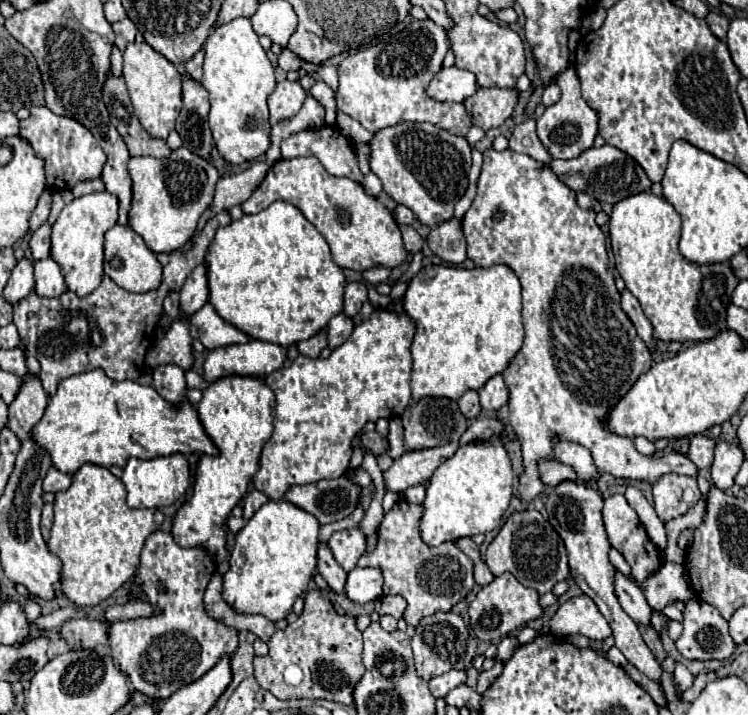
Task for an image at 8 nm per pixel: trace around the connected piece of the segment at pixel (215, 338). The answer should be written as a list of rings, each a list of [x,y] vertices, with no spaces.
[[[206,303],[190,317],[190,333],[194,339],[200,339],[208,351],[216,347],[252,341],[246,333],[236,329],[232,323],[224,321],[210,303]]]

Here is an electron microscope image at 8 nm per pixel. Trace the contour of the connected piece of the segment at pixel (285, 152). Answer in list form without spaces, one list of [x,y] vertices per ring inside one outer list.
[[[326,125],[322,129],[306,129],[300,133],[292,133],[282,141],[282,159],[310,155],[318,157],[330,175],[352,177],[358,183],[364,181],[364,175],[358,169],[354,147],[338,127]]]

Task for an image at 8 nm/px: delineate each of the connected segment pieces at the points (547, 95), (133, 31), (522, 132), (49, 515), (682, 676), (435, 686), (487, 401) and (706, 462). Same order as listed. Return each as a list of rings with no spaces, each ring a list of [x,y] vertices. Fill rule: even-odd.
[[[556,83],[544,87],[544,93],[542,93],[542,103],[548,107],[548,105],[554,105],[556,101],[560,99],[560,87]]]
[[[128,17],[122,19],[122,21],[112,23],[112,29],[114,29],[114,33],[116,33],[116,47],[118,47],[120,51],[124,51],[128,43],[142,43],[142,41],[144,41],[142,33],[138,31],[138,27],[136,27]]]
[[[524,119],[514,127],[510,137],[510,149],[514,149],[516,153],[524,153],[540,163],[552,163],[552,155],[544,149],[544,145],[540,145],[540,139],[536,137],[534,119]]]
[[[46,503],[44,509],[42,509],[42,537],[44,537],[46,541],[48,541],[48,537],[50,537],[52,521],[54,521],[54,511],[52,511],[52,505]]]
[[[676,663],[676,669],[674,669],[674,681],[676,681],[676,685],[678,685],[678,691],[682,693],[682,691],[686,691],[686,689],[692,687],[694,677],[690,675],[690,671],[688,671],[682,663]]]
[[[452,669],[448,673],[442,673],[434,679],[430,679],[430,691],[434,697],[446,697],[448,691],[452,691],[454,687],[466,683],[466,671],[458,671],[458,669]]]
[[[494,375],[492,379],[488,379],[478,393],[480,393],[480,405],[486,411],[498,411],[508,403],[508,389],[502,381],[502,375]]]
[[[694,435],[692,437],[692,443],[690,443],[690,449],[686,453],[686,457],[698,467],[698,471],[706,469],[712,465],[712,459],[714,459],[714,439],[706,437],[706,435]]]

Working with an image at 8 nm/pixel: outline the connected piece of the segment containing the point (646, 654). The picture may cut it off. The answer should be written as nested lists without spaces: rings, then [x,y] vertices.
[[[572,481],[556,485],[550,491],[548,503],[546,503],[548,521],[552,523],[552,527],[558,531],[558,535],[562,537],[562,541],[566,545],[570,575],[574,577],[576,585],[582,589],[584,595],[588,595],[598,605],[600,613],[604,615],[604,619],[610,623],[610,627],[614,631],[616,647],[626,655],[626,659],[636,669],[646,673],[650,679],[660,681],[660,675],[662,675],[660,665],[656,663],[654,655],[650,653],[650,649],[642,641],[638,625],[624,613],[624,609],[620,607],[620,601],[616,597],[616,591],[614,591],[616,567],[610,563],[610,557],[608,557],[608,551],[610,551],[612,545],[608,541],[606,529],[604,529],[602,507],[604,507],[604,501],[602,501],[602,497],[596,489],[592,489],[588,485],[578,485],[578,483],[572,483]]]

